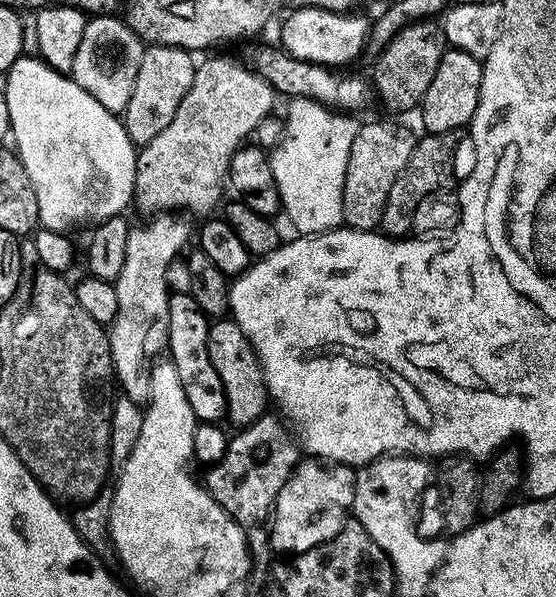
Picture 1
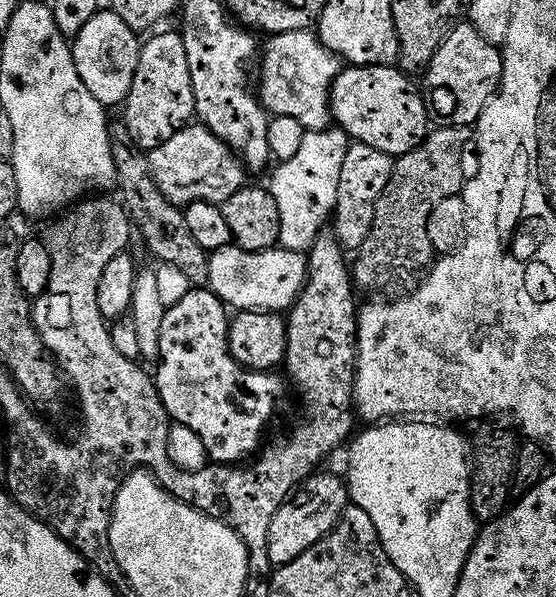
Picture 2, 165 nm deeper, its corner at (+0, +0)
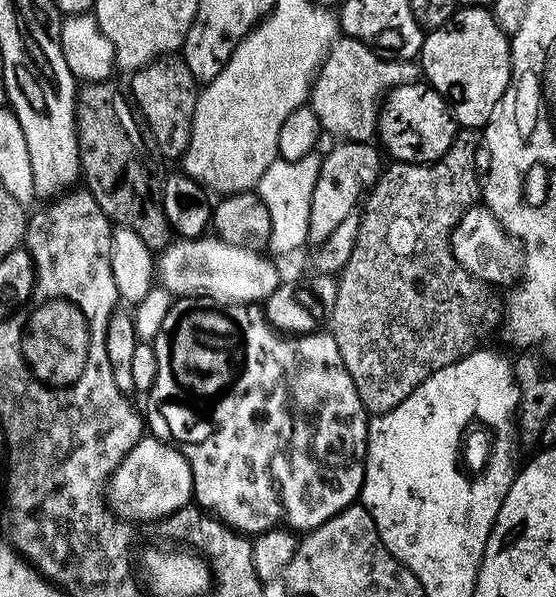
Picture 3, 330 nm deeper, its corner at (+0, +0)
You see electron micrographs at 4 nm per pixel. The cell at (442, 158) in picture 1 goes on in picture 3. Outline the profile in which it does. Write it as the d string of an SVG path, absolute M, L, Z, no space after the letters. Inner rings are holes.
M457 131L450 150L446 150L444 157L436 160L433 164L389 163L389 168L387 165L376 177L376 183L372 185L363 201L360 225L358 226L358 242L354 242L354 254L350 254L350 262L346 262L344 269L338 273L336 282L338 298L334 298L334 310L330 317L330 331L334 342L338 342L338 354L342 354L342 362L346 366L346 370L350 370L350 378L354 378L358 398L364 409L372 416L381 416L384 412L394 410L394 406L398 406L398 402L402 402L402 398L410 398L410 394L414 394L417 386L426 382L426 378L430 378L430 374L458 362L464 356L476 351L481 343L480 336L490 331L495 324L497 327L501 323L502 308L498 300L496 304L495 298L488 296L489 285L485 284L483 280L474 278L466 270L462 270L462 266L458 266L450 246L454 226L460 221L462 214L466 214L466 210L477 207L482 196L482 176L481 173L476 173L476 151L481 151L481 148L482 136L479 131Z

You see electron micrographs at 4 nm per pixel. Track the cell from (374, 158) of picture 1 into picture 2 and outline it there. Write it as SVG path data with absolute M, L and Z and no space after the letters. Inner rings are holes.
M352 142L344 149L334 209L334 231L341 248L355 250L362 246L362 242L366 242L366 234L370 234L370 226L374 222L374 206L382 190L386 190L386 182L390 182L393 163L393 157L382 150L374 150L374 146Z

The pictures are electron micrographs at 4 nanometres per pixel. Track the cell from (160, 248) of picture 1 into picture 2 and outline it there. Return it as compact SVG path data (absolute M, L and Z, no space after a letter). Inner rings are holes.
M199 122L179 128L166 142L151 149L147 158L158 190L177 206L187 206L196 200L219 205L246 183L246 169L237 154Z

